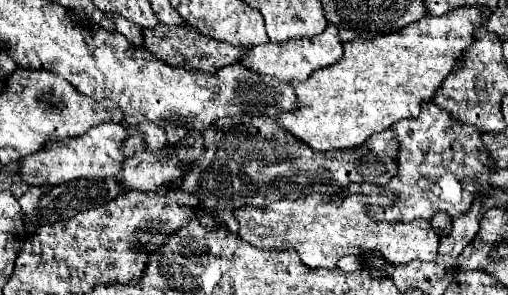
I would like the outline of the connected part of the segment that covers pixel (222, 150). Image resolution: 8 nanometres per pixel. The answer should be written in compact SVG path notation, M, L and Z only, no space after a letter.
M234 116L234 118L222 118L208 130L204 130L204 140L206 140L206 152L202 154L200 160L194 162L192 170L184 174L182 186L172 186L172 188L182 188L186 192L198 194L200 200L208 210L218 212L218 220L230 228L232 232L238 232L238 222L234 218L234 210L240 206L256 206L264 208L270 206L272 202L278 202L282 198L288 200L298 200L308 194L340 194L348 184L372 184L372 186L386 186L392 176L396 176L396 158L398 158L398 140L394 138L394 132L388 128L380 134L374 134L368 138L368 142L352 148L352 150L332 150L328 154L316 154L314 150L308 150L304 142L298 138L292 138L288 130L280 130L276 126L276 120L272 118L250 118L250 116Z

